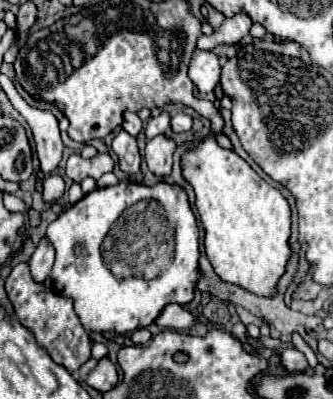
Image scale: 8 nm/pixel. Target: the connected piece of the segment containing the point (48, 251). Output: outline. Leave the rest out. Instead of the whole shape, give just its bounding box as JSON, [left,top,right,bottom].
[28,236,54,282]

